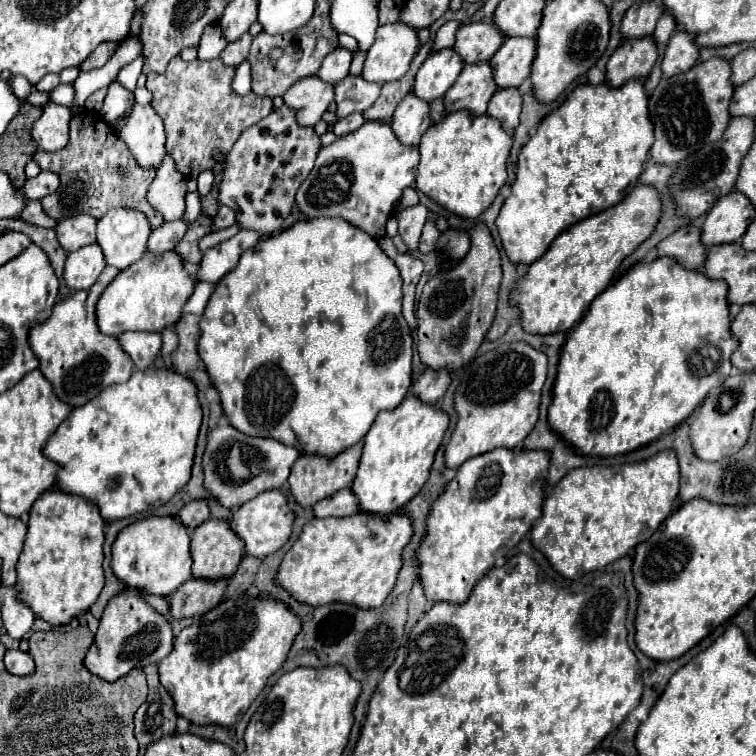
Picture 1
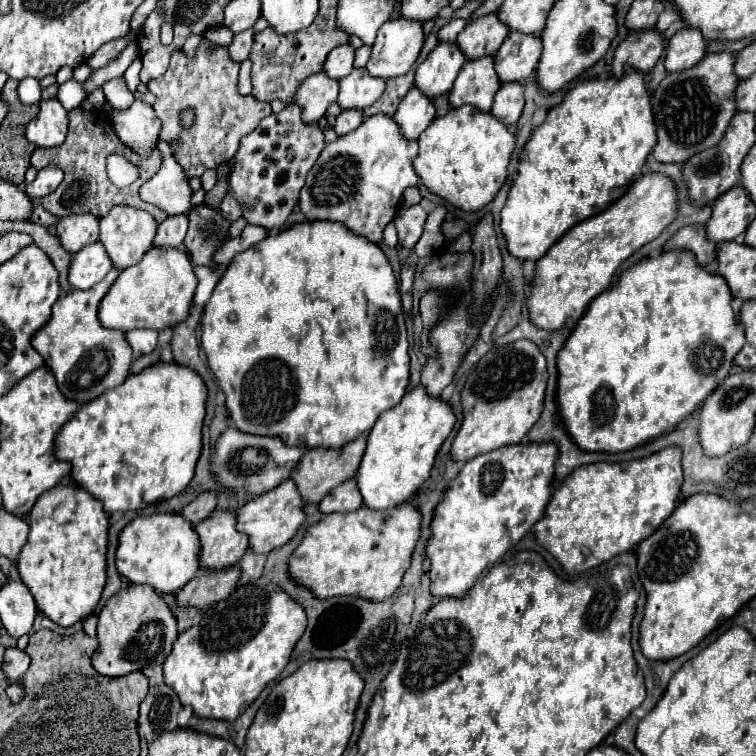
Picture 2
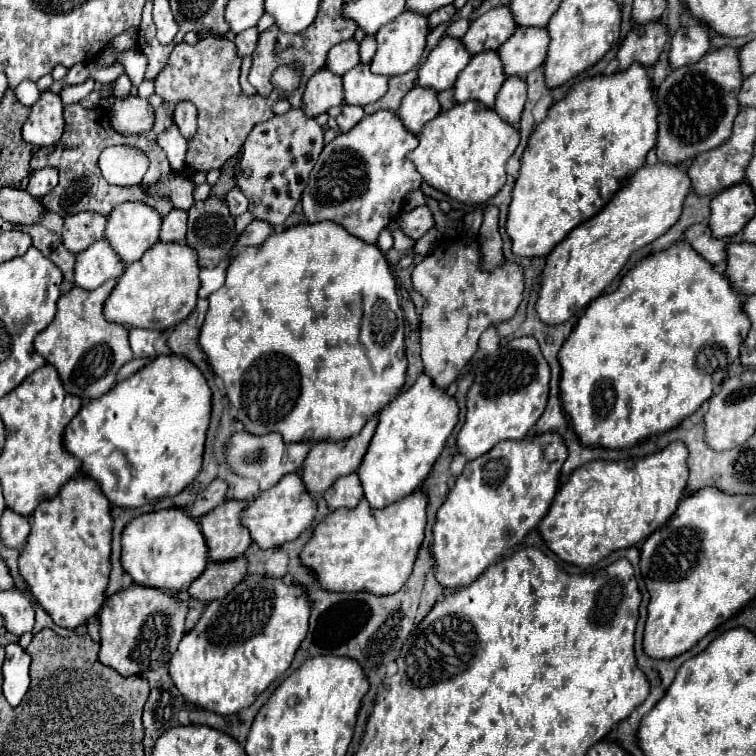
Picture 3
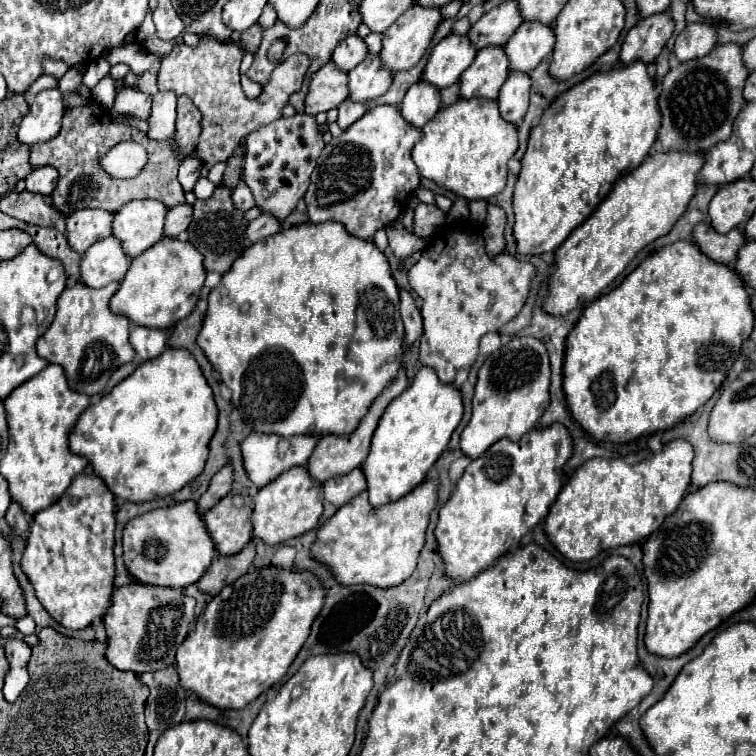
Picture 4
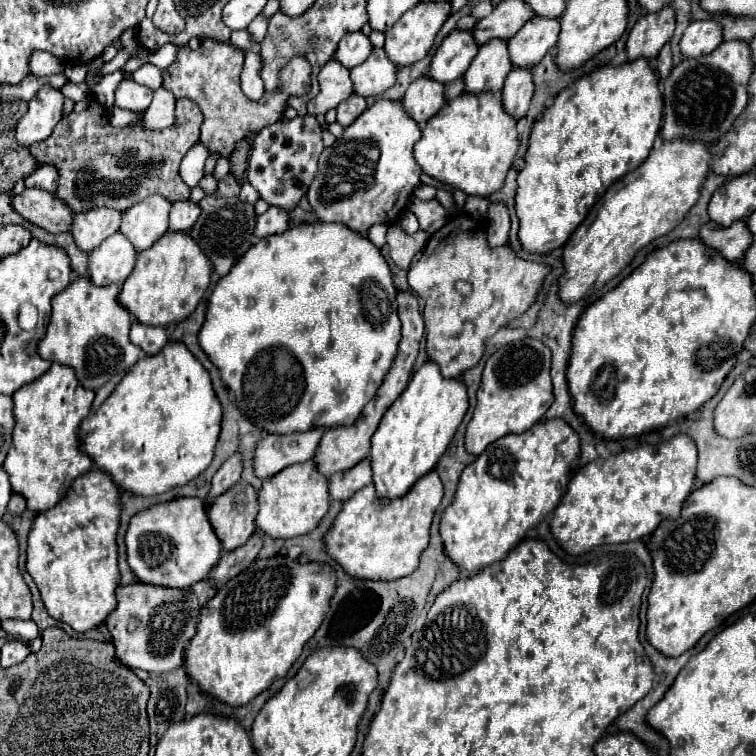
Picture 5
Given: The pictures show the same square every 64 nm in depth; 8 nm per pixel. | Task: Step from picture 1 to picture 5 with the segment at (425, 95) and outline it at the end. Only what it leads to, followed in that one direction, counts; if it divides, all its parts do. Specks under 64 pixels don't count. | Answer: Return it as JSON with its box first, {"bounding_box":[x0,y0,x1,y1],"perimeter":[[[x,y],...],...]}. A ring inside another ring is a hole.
{"bounding_box":[430,28,478,84],"perimeter":[[[456,28],[444,38],[440,48],[436,50],[430,64],[430,76],[442,84],[460,78],[468,70],[476,52],[478,44],[472,38],[472,32]]]}

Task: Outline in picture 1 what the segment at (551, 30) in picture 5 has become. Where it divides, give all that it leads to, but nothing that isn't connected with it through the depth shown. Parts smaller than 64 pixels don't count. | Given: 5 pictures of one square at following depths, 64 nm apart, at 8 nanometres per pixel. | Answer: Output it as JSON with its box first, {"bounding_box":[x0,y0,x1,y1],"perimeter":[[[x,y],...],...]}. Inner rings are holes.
{"bounding_box":[490,38,536,88],"perimeter":[[[504,38],[502,48],[490,58],[498,88],[518,88],[532,72],[536,58],[534,38]]]}

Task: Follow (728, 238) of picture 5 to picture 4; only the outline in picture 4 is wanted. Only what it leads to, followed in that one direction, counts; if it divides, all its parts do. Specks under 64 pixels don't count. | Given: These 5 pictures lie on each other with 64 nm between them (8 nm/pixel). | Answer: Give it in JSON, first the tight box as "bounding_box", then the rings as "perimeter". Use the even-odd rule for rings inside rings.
{"bounding_box":[692,224,748,266],"perimeter":[[[698,224],[694,228],[692,236],[694,236],[694,242],[700,246],[700,250],[706,256],[710,256],[712,260],[722,262],[726,266],[736,262],[736,250],[740,250],[740,246],[744,246],[744,242],[748,242],[748,238],[744,236],[744,232],[740,228],[730,230],[728,234],[720,234],[710,224]]]}

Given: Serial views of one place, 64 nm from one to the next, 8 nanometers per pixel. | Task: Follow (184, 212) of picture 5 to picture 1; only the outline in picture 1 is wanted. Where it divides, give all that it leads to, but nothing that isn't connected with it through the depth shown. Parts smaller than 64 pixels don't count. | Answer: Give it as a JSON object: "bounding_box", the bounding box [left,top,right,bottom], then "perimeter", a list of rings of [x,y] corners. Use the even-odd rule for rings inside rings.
{"bounding_box":[148,220,186,254],"perimeter":[[[174,220],[174,222],[164,222],[162,226],[158,226],[148,240],[148,250],[154,254],[166,252],[166,250],[174,250],[176,242],[180,242],[180,238],[184,236],[186,230],[186,222],[184,220]]]}

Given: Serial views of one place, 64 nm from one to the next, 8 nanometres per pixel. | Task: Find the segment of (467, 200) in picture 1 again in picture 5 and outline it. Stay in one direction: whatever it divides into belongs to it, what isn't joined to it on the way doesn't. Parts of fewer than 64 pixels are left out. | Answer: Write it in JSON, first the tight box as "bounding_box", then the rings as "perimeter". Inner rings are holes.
{"bounding_box":[414,92,518,196],"perimeter":[[[494,92],[468,94],[448,100],[438,114],[422,130],[422,138],[414,146],[414,158],[420,168],[454,188],[474,196],[490,196],[500,190],[508,168],[518,150],[516,120],[504,110],[500,96]]]}

